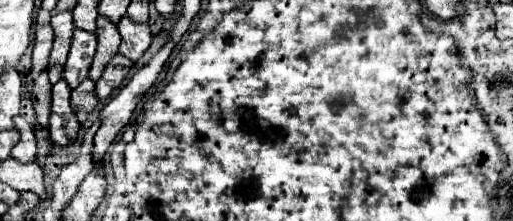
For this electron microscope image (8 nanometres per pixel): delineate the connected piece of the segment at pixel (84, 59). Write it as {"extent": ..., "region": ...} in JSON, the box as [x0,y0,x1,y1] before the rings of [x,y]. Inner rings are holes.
{"extent":[63,28,97,88],"region":[[[79,28],[73,32],[69,58],[63,70],[63,78],[71,88],[77,88],[77,84],[81,84],[87,78],[87,72],[95,56],[95,48],[97,48],[97,36],[93,32],[85,32]]]}

